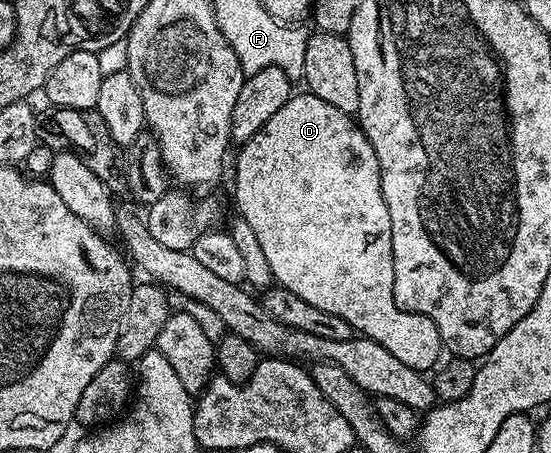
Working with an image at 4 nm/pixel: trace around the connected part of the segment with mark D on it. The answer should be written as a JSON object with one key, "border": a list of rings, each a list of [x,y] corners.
{"border":[[[301,90],[290,96],[289,101],[283,106],[279,106],[279,111],[265,123],[263,130],[259,130],[259,134],[252,136],[246,144],[240,145],[236,152],[237,169],[233,172],[233,200],[237,203],[238,210],[241,211],[238,212],[240,219],[245,220],[247,226],[251,226],[251,230],[255,230],[259,246],[271,265],[274,281],[280,287],[291,290],[291,294],[299,294],[299,298],[303,298],[303,302],[311,302],[311,306],[316,306],[319,310],[327,310],[327,314],[339,314],[339,318],[343,318],[343,322],[347,322],[353,327],[354,333],[366,336],[368,340],[379,342],[379,346],[383,346],[383,350],[387,350],[387,354],[395,354],[395,358],[399,358],[399,362],[403,362],[403,366],[411,366],[411,370],[422,374],[436,369],[442,359],[443,345],[435,322],[431,322],[431,318],[427,318],[423,314],[405,312],[395,302],[391,214],[387,214],[387,202],[383,202],[379,158],[375,158],[375,150],[363,134],[361,125],[357,123],[356,119],[348,112],[335,110],[335,106],[323,102],[323,98],[313,95],[312,92]]]}

